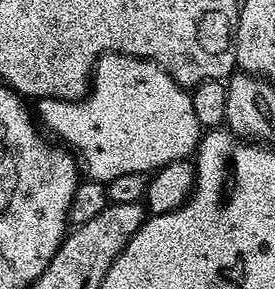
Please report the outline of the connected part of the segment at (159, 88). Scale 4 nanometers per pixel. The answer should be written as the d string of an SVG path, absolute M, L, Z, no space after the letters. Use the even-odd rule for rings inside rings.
M109 52L99 57L89 91L81 99L43 98L38 104L38 123L60 145L66 146L78 157L82 171L90 179L100 182L108 182L134 172L151 174L169 162L186 160L198 149L201 139L201 126L197 122L197 114L193 114L191 92L178 84L168 72L162 71L159 65L150 62L125 62L120 52Z

